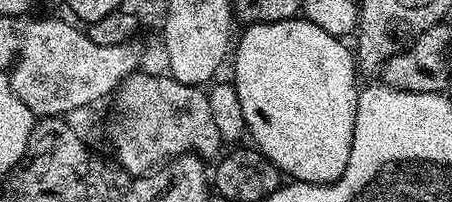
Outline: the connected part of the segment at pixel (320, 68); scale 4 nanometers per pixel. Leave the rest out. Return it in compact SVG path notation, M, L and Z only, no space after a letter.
M303 17L273 23L249 23L243 30L234 43L230 79L238 93L238 101L242 101L244 125L250 139L252 135L251 142L256 150L261 151L289 180L330 184L340 179L346 161L350 161L360 96L356 87L358 64L349 44L347 47L343 38L326 33L326 29L318 29L318 25Z

